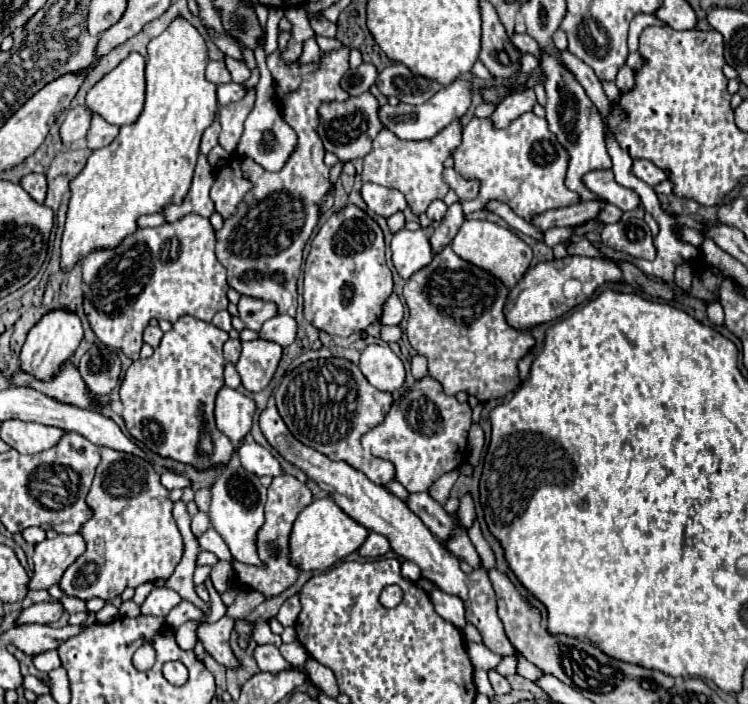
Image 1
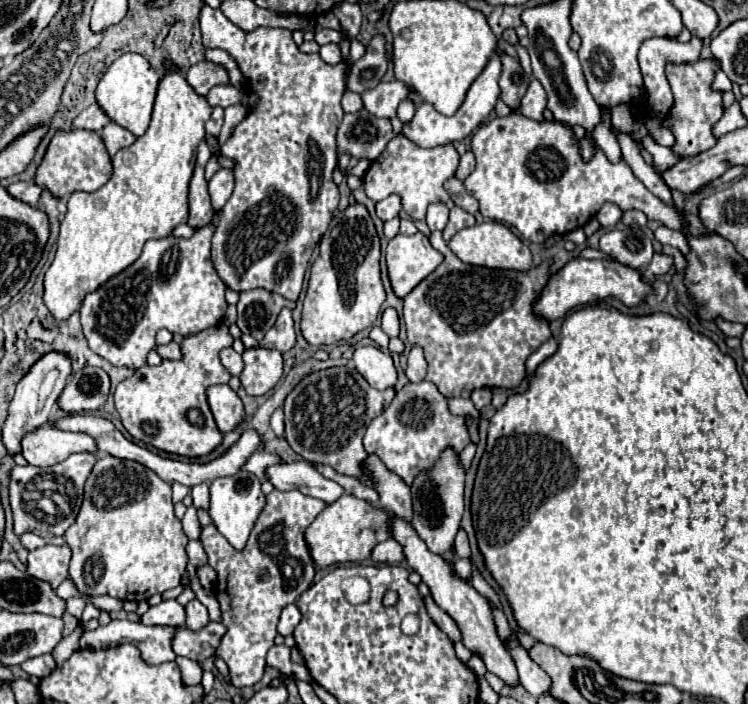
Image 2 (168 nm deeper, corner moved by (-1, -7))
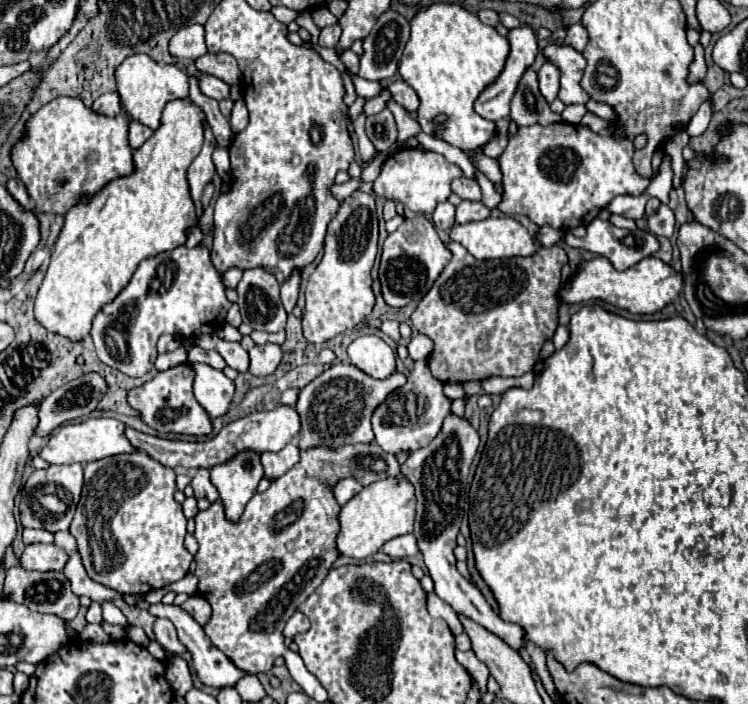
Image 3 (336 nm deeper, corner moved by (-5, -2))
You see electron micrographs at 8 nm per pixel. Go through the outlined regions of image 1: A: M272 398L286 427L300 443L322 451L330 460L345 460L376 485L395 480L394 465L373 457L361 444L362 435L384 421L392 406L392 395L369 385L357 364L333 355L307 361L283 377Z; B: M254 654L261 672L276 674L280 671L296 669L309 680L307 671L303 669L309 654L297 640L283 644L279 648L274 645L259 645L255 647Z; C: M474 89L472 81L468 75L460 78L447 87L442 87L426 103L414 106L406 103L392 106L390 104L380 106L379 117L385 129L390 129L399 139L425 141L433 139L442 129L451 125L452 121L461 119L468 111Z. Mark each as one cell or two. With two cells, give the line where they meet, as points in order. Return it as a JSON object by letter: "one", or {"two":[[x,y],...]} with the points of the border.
{"A":"one","B":{"two":[[279,648],[279,652],[292,665],[302,668]]},"C":"one"}

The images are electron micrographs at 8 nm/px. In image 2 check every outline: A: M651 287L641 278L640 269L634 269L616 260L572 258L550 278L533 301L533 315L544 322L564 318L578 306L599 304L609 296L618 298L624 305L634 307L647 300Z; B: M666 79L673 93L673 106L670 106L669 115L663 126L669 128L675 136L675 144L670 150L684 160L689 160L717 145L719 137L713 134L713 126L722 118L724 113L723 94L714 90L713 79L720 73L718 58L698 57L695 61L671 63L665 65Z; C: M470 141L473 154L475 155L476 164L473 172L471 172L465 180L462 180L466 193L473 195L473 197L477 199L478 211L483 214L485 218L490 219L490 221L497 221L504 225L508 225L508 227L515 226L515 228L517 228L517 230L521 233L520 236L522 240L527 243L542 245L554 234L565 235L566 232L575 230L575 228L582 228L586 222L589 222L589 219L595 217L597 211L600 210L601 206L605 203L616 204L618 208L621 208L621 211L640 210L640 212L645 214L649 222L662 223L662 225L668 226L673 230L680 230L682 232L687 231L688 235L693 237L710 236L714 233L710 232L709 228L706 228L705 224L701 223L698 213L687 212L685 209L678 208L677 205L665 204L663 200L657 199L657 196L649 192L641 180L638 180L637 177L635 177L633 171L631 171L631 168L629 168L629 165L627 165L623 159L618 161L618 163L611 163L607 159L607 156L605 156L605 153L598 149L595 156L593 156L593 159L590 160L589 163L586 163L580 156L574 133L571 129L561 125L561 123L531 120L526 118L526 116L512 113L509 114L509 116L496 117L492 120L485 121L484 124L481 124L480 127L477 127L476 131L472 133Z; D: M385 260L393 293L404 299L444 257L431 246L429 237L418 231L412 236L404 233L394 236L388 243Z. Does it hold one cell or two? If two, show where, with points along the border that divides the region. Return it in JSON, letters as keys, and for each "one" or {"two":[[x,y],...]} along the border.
{"A":"one","B":"one","C":"one","D":"one"}

